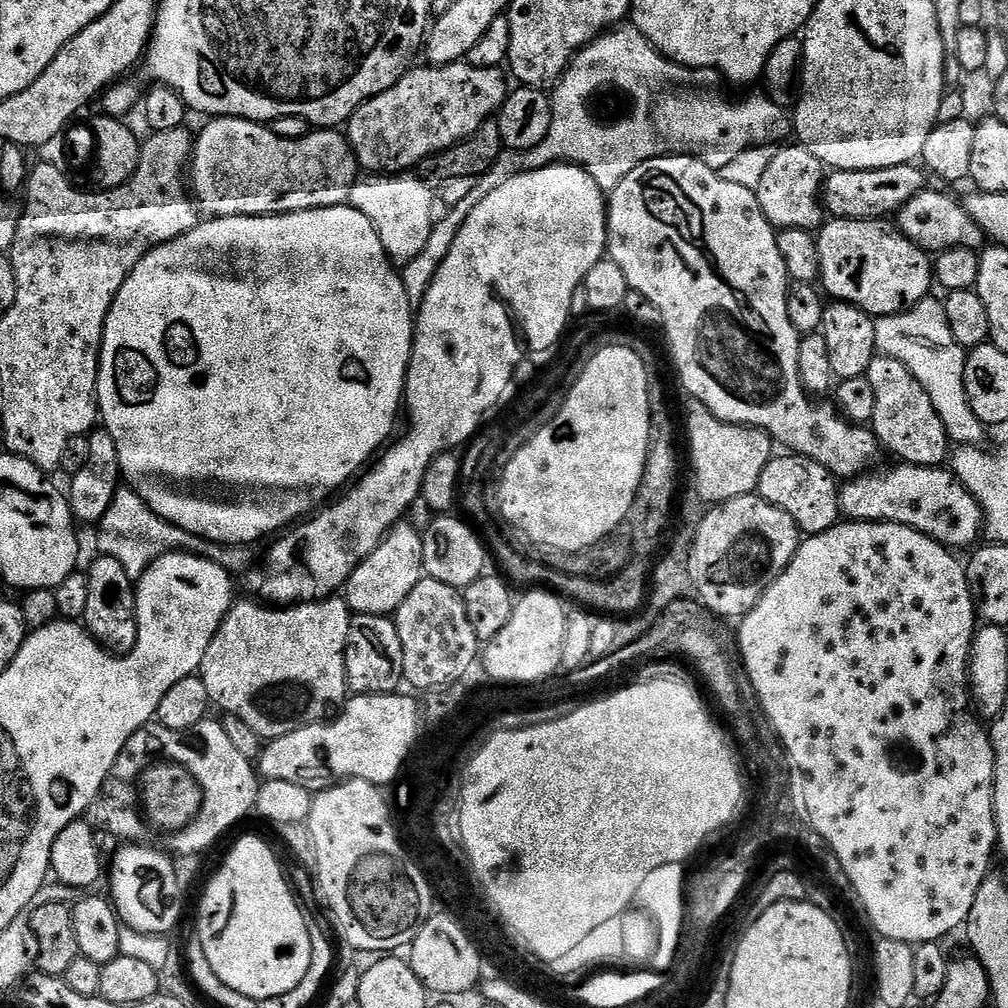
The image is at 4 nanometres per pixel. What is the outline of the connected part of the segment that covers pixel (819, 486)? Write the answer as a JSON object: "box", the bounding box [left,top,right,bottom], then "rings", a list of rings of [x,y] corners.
{"box":[758,454,841,536],"rings":[[[784,454],[773,455],[772,461],[762,470],[758,495],[766,502],[786,510],[790,518],[799,526],[801,533],[817,536],[819,532],[830,530],[841,519],[840,488],[837,477],[826,466],[805,456]]]}

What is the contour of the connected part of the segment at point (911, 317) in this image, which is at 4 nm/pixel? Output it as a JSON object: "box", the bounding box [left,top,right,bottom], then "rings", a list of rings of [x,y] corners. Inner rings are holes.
{"box":[874,298,986,445],"rings":[[[929,298],[918,302],[906,312],[897,316],[875,317],[874,338],[877,349],[885,356],[892,356],[926,390],[938,418],[942,418],[942,426],[946,426],[946,434],[953,445],[980,444],[984,440],[986,425],[974,414],[966,394],[964,371],[968,357],[966,350],[954,338],[950,331],[950,322],[946,322],[946,310],[943,299]]]}

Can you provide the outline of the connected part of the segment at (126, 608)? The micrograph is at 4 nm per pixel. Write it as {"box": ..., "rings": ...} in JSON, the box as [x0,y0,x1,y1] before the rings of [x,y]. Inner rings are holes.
{"box":[82,555,140,656],"rings":[[[97,555],[96,561],[86,568],[90,582],[90,599],[86,605],[86,614],[82,624],[89,634],[105,648],[117,656],[127,656],[138,642],[140,621],[136,610],[137,585],[126,574],[118,558]]]}

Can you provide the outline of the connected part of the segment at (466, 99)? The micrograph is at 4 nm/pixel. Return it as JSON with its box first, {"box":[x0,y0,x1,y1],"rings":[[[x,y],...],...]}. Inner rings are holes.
{"box":[346,62,510,174],"rings":[[[467,62],[423,67],[424,68],[413,67],[411,70],[405,72],[404,77],[394,86],[390,86],[382,94],[371,96],[348,120],[346,125],[348,144],[352,148],[353,154],[356,155],[357,165],[359,165],[363,171],[365,168],[368,174],[401,174],[400,172],[406,171],[407,168],[415,169],[427,156],[445,152],[450,146],[454,146],[458,142],[470,138],[470,134],[474,134],[478,130],[478,126],[482,126],[482,122],[493,119],[493,117],[499,113],[500,107],[504,104],[504,100],[507,98],[510,91],[510,84],[504,81],[503,71],[501,71],[500,68],[476,68],[473,64]]]}

